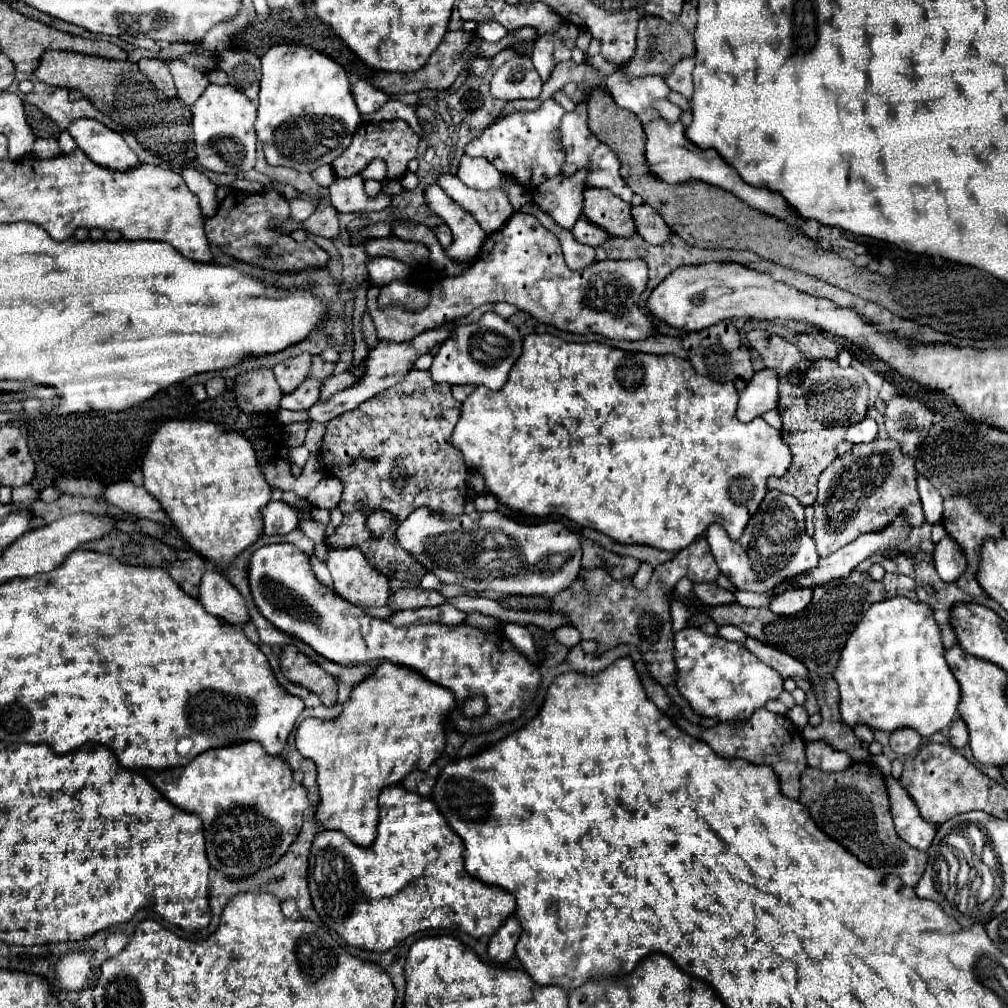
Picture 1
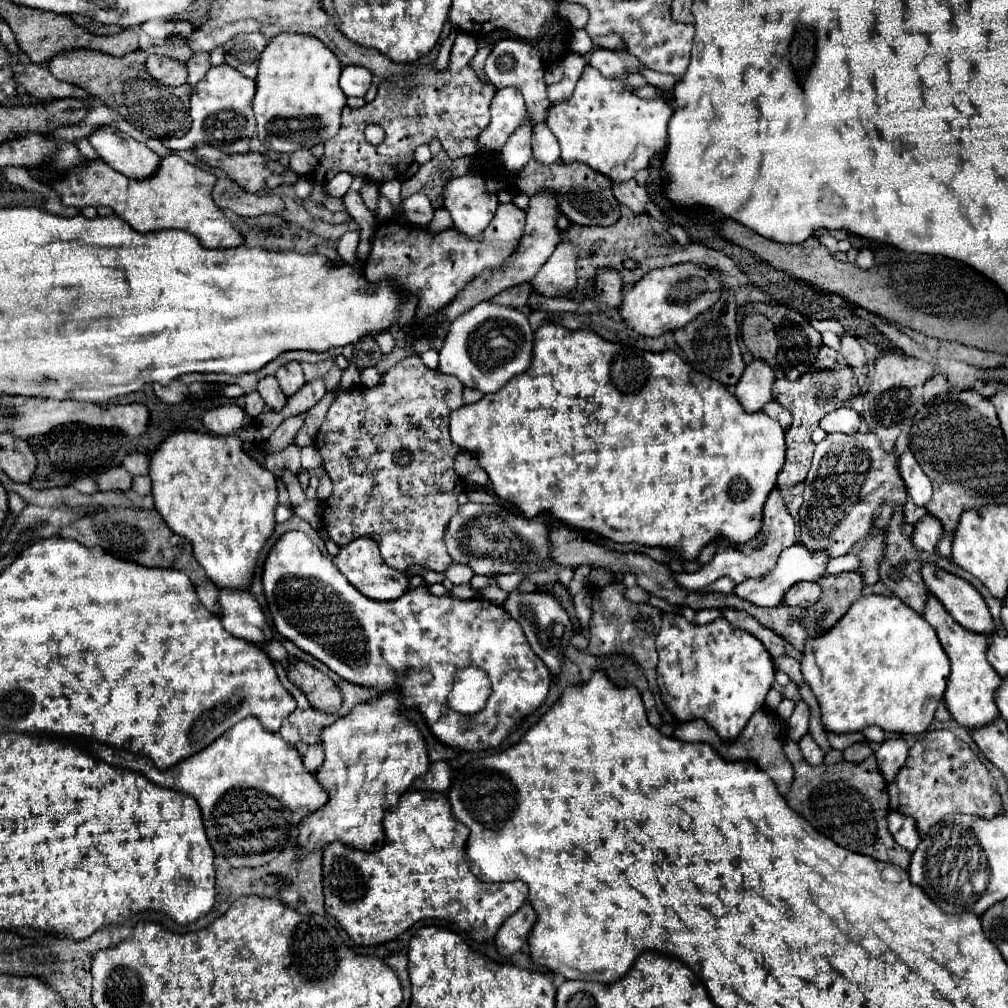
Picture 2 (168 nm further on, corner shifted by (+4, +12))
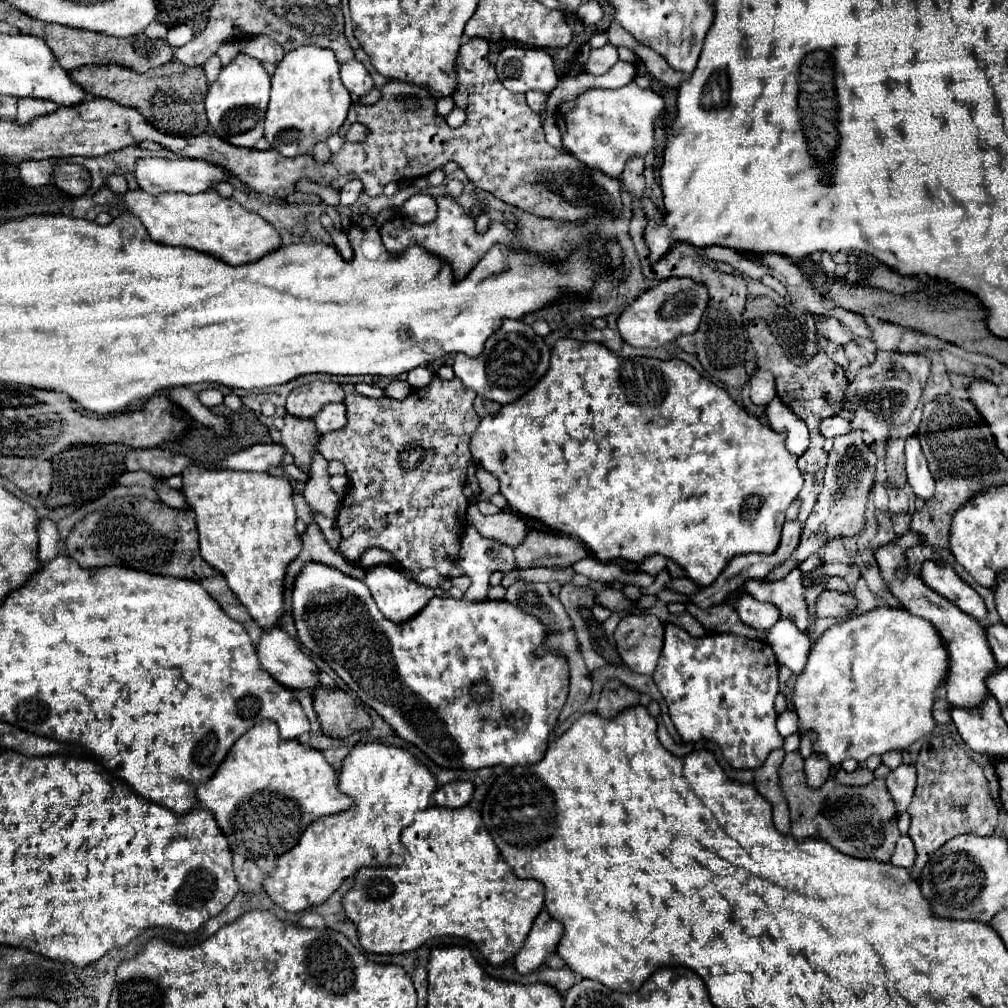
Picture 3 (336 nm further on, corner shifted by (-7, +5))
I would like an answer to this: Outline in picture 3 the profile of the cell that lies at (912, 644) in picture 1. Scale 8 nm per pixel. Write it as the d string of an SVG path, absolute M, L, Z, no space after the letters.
M875 608L835 624L813 644L807 664L793 686L791 704L799 718L799 734L815 732L813 752L825 754L833 766L847 758L865 762L873 754L883 756L891 750L905 750L933 730L933 696L943 686L947 668L947 650L933 624L903 608Z

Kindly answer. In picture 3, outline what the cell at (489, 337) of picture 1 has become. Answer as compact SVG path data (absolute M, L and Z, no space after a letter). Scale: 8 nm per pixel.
M505 320L503 328L495 332L487 344L483 356L469 358L463 354L455 356L455 376L461 382L475 390L477 396L485 400L493 400L499 404L511 404L523 394L527 394L547 372L549 368L549 346L541 336L537 336L529 324L521 320Z

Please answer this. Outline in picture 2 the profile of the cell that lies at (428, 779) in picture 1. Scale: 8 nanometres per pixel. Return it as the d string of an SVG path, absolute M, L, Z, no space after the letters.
M436 761L430 765L428 773L412 783L412 789L420 791L444 791L450 785L450 765L446 761Z

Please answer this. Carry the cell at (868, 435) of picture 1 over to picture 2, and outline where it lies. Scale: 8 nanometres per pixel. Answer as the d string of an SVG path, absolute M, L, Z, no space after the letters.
M844 407L844 409L838 409L838 411L832 411L828 413L826 417L820 419L820 427L826 431L826 433L856 433L860 429L860 423L862 423L862 417L860 413L856 413L854 409L850 407Z

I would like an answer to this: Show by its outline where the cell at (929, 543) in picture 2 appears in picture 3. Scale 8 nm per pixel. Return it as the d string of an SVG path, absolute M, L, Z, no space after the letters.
M907 532L903 536L897 536L895 542L887 542L883 546L879 546L875 550L875 560L879 564L879 572L885 580L885 584L889 586L891 594L895 594L895 598L901 602L903 610L929 620L935 626L935 630L939 632L939 636L947 648L947 656L949 656L949 672L947 672L949 676L945 680L949 704L953 704L957 708L977 708L987 696L985 678L997 670L995 658L991 656L991 648L987 644L985 630L975 618L971 618L965 612L961 612L959 608L955 608L955 604L947 602L947 598L939 596L931 588L927 588L919 576L909 572L907 560L905 560L905 550L917 546L917 544L921 544L921 538L915 532Z

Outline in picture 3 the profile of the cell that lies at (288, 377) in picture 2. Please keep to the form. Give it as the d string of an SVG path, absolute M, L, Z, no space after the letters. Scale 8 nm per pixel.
M311 382L295 388L287 398L287 412L295 418L313 420L323 404L343 402L343 388L333 382Z

